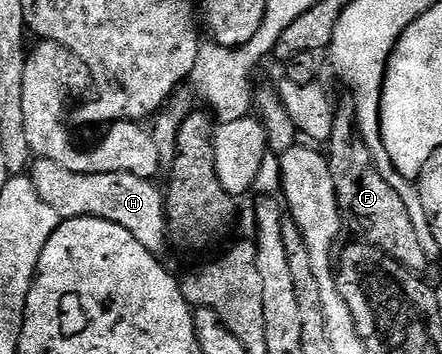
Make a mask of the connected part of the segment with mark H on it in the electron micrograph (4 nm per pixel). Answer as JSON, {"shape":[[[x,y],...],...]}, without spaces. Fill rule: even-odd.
{"shape":[[[36,158],[31,165],[31,176],[39,199],[52,207],[62,219],[71,217],[94,217],[119,223],[127,227],[147,251],[164,254],[167,246],[167,222],[165,220],[165,199],[160,188],[153,186],[148,177],[136,177],[130,173],[89,174],[69,169],[68,164],[51,163],[51,159]]]}

